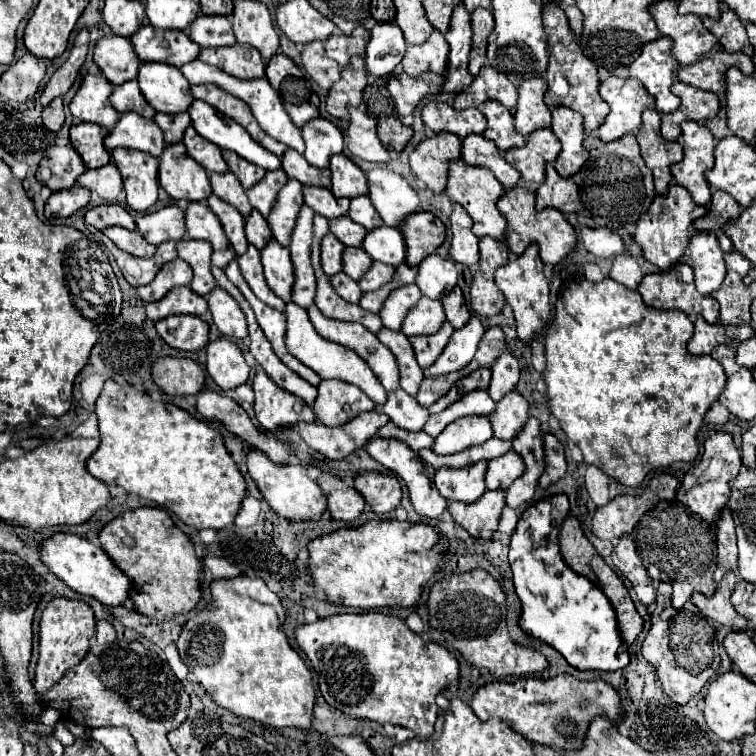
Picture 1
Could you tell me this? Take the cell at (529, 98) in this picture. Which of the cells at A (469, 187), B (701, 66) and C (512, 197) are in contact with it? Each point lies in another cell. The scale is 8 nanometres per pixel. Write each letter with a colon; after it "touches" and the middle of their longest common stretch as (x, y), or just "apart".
A: apart
B: apart
C: apart

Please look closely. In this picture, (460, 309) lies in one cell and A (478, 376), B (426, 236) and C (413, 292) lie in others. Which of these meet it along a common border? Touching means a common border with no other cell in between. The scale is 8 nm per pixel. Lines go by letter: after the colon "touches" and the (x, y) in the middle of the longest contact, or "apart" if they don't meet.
A: apart
B: apart
C: apart

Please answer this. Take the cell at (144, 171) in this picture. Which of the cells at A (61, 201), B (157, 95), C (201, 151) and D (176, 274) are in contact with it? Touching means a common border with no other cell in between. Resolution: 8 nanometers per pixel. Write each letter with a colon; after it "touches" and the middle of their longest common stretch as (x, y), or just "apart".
A: apart
B: apart
C: apart
D: apart

